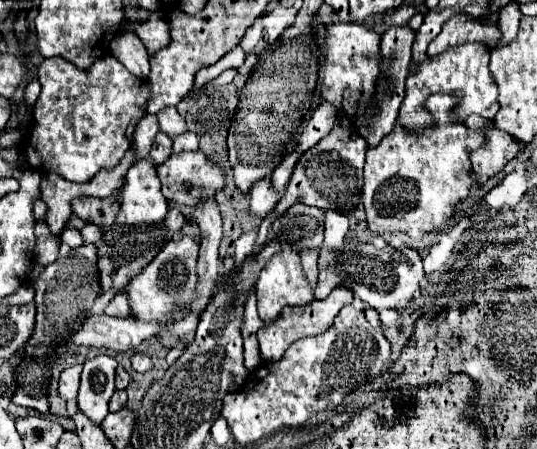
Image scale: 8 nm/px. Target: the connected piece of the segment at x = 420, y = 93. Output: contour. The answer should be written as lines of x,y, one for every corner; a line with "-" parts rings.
465,43
457,47
449,47
447,51
439,53
433,59
425,59
417,67
417,75
407,77
407,95
403,107
399,111
399,121
409,131
423,131
431,125
433,117
429,111
423,109
423,103
433,93
461,93
461,103
455,107
453,115
457,119
467,119
471,113
483,115
487,119
495,119
499,111
497,103
497,85
493,83
493,75
489,75
489,49
483,43

